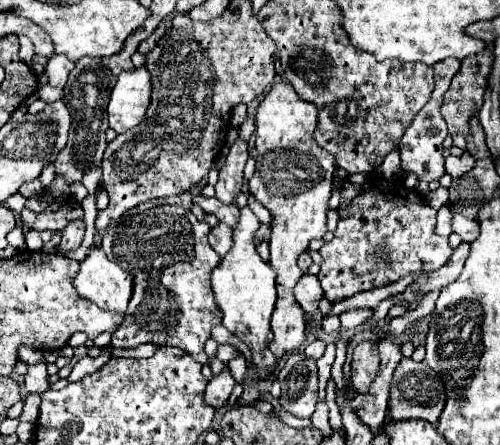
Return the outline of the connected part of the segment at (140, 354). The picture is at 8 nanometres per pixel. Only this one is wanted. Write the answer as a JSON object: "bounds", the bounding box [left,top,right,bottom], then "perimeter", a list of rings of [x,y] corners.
{"bounds":[112,343,157,358],"perimeter":[[[146,343],[138,346],[136,349],[122,349],[112,347],[112,356],[131,357],[131,358],[148,358],[151,357],[157,349],[157,346]]]}

